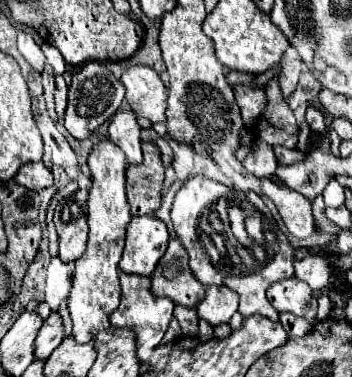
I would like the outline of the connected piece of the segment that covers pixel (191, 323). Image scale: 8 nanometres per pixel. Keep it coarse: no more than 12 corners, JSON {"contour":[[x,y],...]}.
{"contour":[[176,304],[184,336],[198,336],[198,316],[194,308]]}

